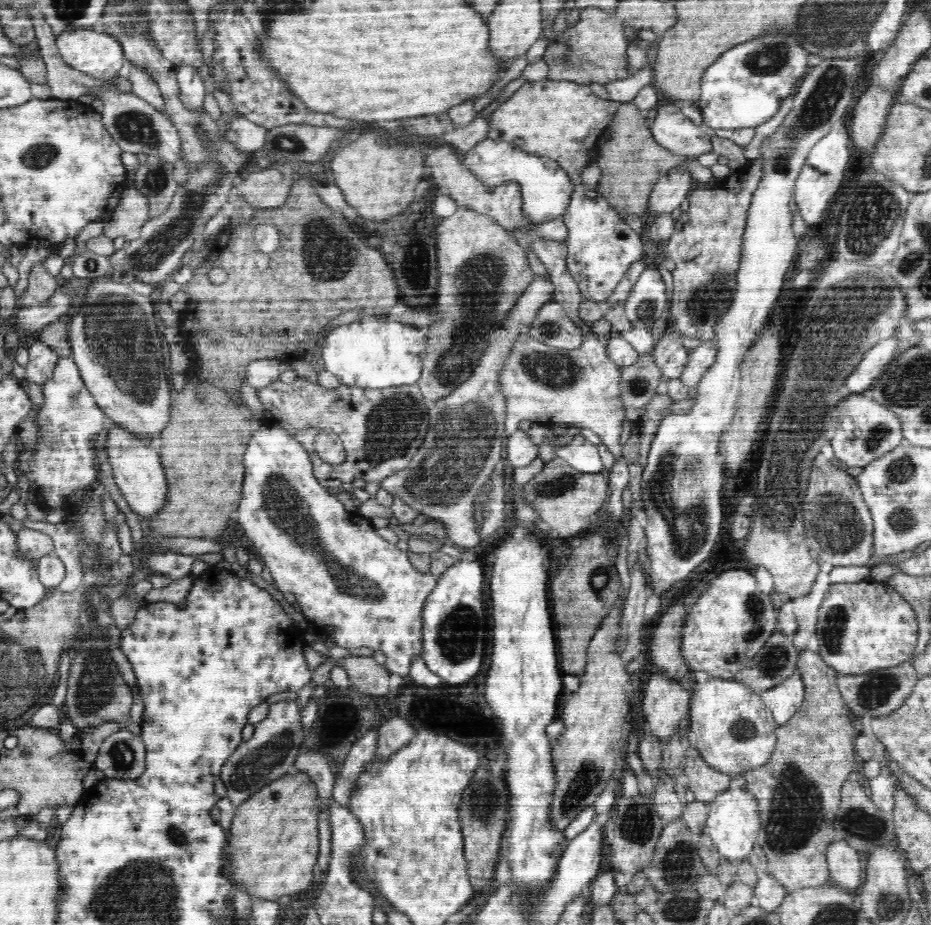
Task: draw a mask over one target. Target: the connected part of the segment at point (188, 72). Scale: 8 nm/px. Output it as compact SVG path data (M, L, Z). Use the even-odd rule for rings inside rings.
M180 65L177 67L180 102L188 110L202 110L204 108L204 94L206 88L196 67Z

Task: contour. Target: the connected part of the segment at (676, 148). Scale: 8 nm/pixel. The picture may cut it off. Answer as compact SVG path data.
M676 103L662 105L657 109L657 115L649 129L660 146L686 160L713 150L710 136L688 119Z

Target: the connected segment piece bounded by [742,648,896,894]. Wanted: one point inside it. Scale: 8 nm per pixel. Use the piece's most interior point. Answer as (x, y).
(798, 796)

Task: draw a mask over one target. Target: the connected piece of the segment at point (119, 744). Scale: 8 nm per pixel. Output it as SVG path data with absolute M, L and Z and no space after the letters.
M122 728L101 744L94 768L104 772L107 779L132 781L144 773L146 756L145 744L140 735Z

